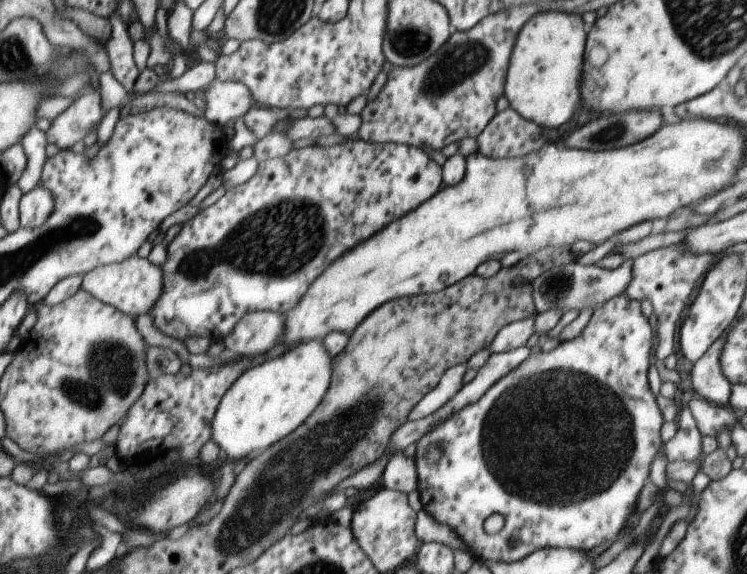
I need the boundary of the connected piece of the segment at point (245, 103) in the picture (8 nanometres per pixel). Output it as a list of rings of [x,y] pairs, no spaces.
[[[218,79],[206,86],[198,102],[205,109],[204,117],[223,126],[228,120],[242,118],[256,106],[249,87],[241,82],[224,82]]]

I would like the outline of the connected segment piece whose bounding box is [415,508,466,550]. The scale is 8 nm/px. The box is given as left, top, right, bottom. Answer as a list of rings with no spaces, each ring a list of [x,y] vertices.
[[[424,508],[417,512],[415,532],[416,538],[422,543],[436,542],[445,544],[452,550],[458,548],[466,550],[466,546],[464,546],[464,542],[458,538],[458,534],[456,534],[448,524],[436,522]]]

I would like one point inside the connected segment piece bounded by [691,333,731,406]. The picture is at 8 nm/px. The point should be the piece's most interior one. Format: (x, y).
(708, 380)

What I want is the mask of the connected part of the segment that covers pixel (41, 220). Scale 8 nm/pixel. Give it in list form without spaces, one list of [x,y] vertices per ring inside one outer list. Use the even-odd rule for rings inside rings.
[[[40,185],[34,192],[24,195],[21,202],[22,227],[40,229],[56,212],[54,192]]]

